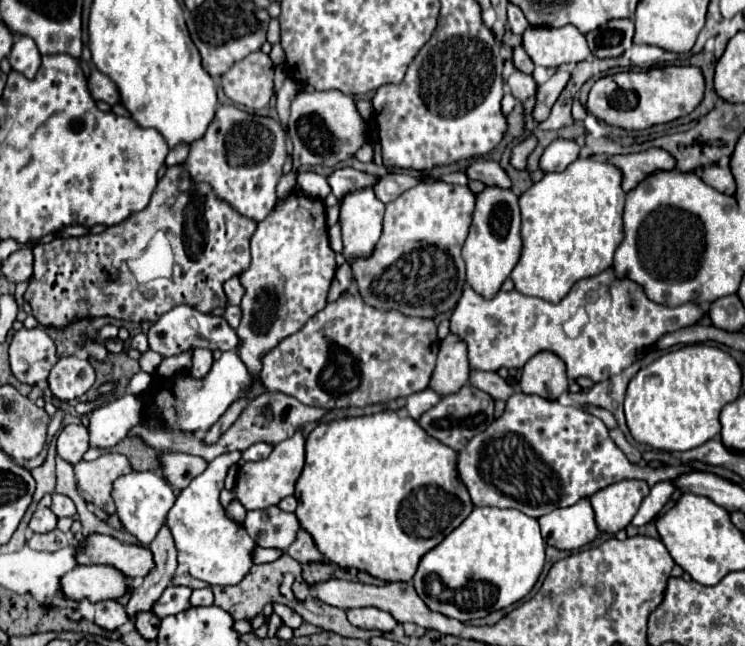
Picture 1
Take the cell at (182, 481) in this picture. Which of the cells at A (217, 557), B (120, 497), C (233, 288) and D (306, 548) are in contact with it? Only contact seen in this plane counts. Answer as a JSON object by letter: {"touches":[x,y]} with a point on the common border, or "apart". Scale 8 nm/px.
{"A":{"touches":[196,476]},"B":{"touches":[166,481]},"C":"apart","D":"apart"}

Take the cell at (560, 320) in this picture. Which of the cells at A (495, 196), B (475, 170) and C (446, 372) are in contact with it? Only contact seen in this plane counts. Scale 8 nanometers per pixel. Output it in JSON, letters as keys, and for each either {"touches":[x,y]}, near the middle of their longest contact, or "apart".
{"A":{"touches":[480,294]},"B":"apart","C":{"touches":[465,347]}}

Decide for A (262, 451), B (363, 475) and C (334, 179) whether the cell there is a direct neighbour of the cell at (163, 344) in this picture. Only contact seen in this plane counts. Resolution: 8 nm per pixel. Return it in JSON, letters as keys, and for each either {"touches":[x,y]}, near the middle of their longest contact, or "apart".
{"A":"apart","B":"apart","C":"apart"}

